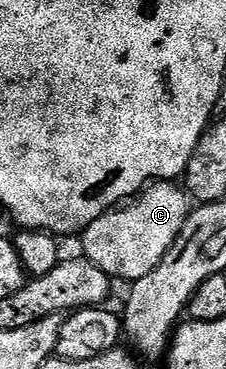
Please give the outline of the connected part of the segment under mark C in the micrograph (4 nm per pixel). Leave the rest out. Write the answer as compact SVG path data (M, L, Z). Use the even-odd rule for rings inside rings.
M157 180L140 191L128 204L109 210L83 231L84 257L96 264L110 279L126 278L129 284L156 268L176 244L191 213L191 198L173 180ZM130 205L130 206L129 206ZM129 250L142 250L141 262L129 266Z

